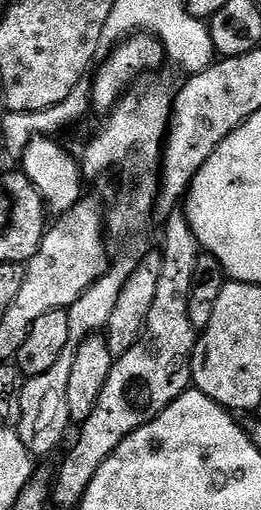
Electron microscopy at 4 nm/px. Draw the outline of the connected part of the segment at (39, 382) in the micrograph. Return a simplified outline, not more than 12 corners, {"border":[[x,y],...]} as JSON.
{"border":[[74,347],[29,376],[16,430],[35,457],[61,448],[72,427]]}

